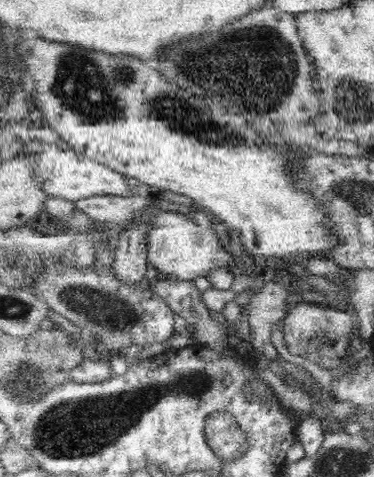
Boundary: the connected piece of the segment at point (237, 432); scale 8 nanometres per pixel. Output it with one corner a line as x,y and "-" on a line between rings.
222,411
207,416
206,439
211,449
227,461
235,460
247,450
243,430
234,422
234,417

